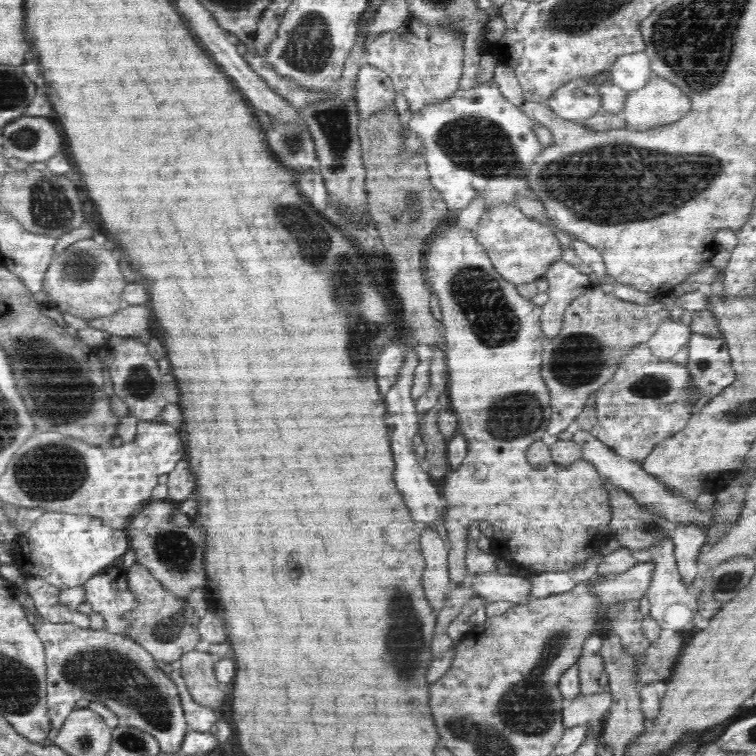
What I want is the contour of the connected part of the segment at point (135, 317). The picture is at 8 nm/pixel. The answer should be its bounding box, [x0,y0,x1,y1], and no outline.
[87,306,152,337]

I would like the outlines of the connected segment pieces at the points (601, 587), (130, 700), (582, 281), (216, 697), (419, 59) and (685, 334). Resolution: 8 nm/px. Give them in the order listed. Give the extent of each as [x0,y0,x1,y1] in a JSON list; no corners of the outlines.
[[593,562,654,612],[33,616,190,753],[541,260,594,340],[179,649,224,712],[366,15,464,114],[646,318,691,360]]

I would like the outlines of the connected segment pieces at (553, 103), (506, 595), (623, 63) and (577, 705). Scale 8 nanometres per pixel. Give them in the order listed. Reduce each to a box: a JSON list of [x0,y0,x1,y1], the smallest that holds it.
[[546,78,601,123],[469,571,531,605],[610,51,654,91],[562,689,613,729]]

